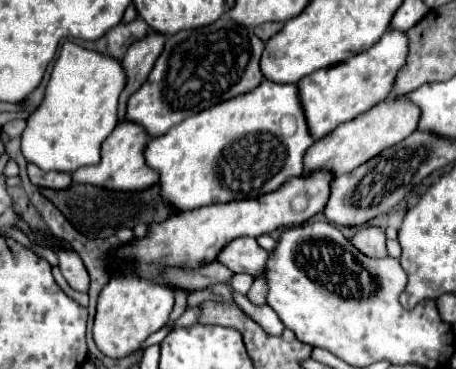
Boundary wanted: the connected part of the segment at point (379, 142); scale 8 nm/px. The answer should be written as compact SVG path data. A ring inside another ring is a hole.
M387 97L385 101L375 105L371 111L355 117L349 123L339 125L339 129L335 129L327 137L315 141L315 145L311 145L311 149L307 149L307 153L303 155L303 163L305 163L303 177L311 175L315 171L323 171L323 169L327 169L333 175L333 179L339 175L351 173L353 169L363 165L367 159L375 157L383 149L387 149L387 147L403 141L407 135L411 135L417 127L417 121L419 121L417 105L413 105L411 101L405 101L403 97Z

